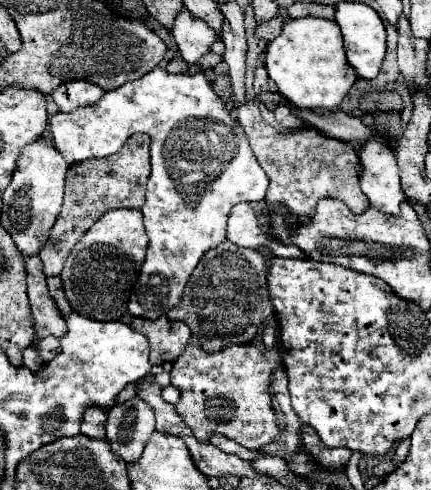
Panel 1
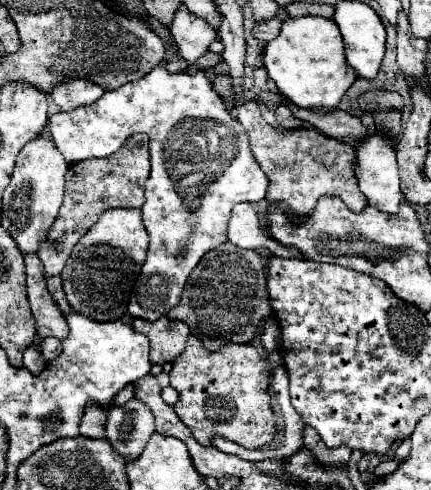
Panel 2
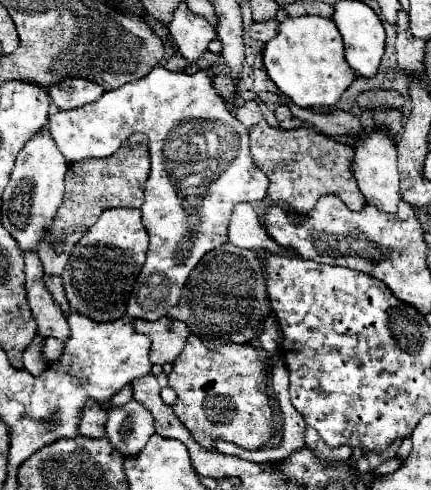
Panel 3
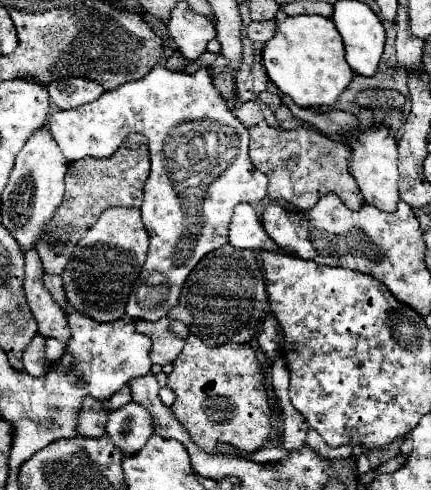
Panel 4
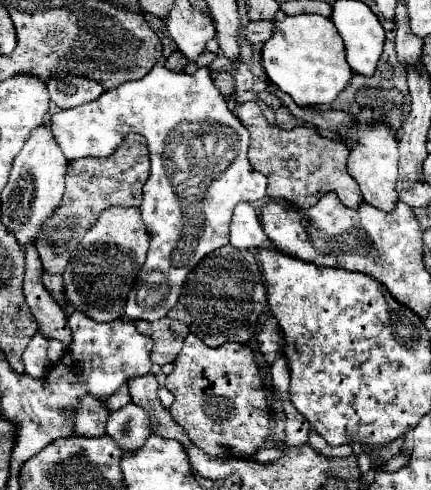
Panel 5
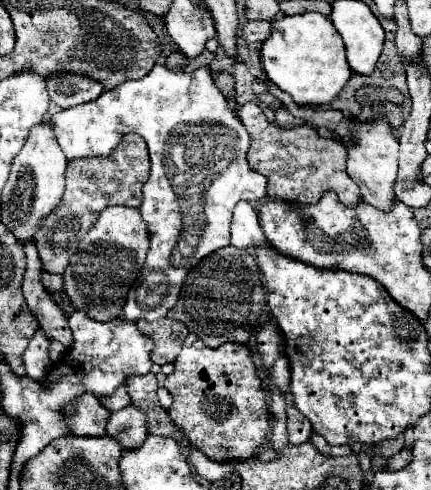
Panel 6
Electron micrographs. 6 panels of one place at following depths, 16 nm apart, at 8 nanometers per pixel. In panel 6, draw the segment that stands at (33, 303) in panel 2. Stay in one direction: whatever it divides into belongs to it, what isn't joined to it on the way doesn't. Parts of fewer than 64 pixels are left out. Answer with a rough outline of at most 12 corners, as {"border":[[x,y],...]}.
{"border":[[34,240],[24,244],[28,262],[26,304],[52,340],[70,348],[72,332],[62,310],[40,282],[42,262]]}

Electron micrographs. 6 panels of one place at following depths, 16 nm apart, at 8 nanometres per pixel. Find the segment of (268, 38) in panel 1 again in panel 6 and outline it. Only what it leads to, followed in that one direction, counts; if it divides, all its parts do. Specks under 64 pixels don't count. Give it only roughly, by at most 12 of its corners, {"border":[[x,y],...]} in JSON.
{"border":[[266,20],[246,22],[238,36],[246,44],[262,42],[270,34]]}

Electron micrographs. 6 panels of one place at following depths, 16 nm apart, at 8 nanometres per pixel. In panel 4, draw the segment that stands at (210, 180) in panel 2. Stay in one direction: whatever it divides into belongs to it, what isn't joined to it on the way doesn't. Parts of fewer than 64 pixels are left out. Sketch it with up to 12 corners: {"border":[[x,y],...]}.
{"border":[[156,64],[56,112],[68,162],[142,132],[144,282],[158,320],[268,178],[208,68]]}

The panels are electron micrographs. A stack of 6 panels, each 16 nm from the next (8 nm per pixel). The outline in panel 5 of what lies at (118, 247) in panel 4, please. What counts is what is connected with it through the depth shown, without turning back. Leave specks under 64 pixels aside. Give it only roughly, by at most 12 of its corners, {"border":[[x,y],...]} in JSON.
{"border":[[106,208],[68,262],[70,306],[124,314],[144,266],[138,208]]}

